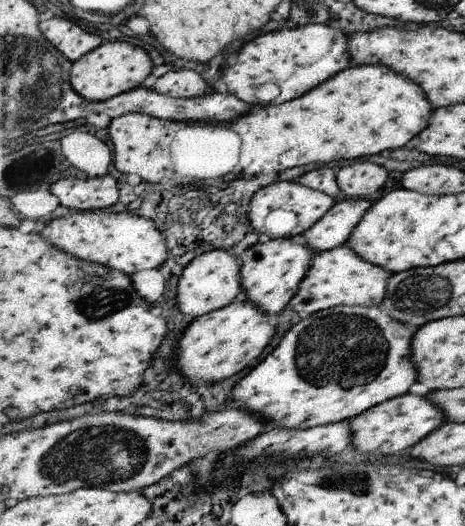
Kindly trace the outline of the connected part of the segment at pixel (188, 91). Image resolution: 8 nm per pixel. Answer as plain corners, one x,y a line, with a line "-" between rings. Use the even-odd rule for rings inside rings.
172,70
158,79
153,89
175,98
199,98
209,93
213,87
195,70

